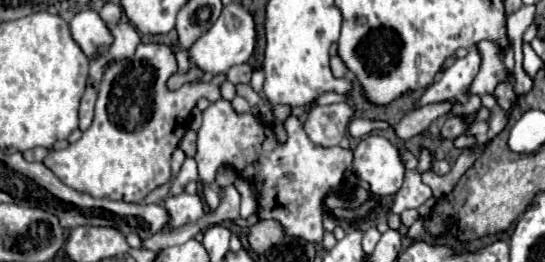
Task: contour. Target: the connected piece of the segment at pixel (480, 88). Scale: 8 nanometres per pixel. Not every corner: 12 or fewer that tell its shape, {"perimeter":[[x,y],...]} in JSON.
{"perimeter":[[480,41],[482,65],[472,95],[494,93],[506,77],[496,43]]}

